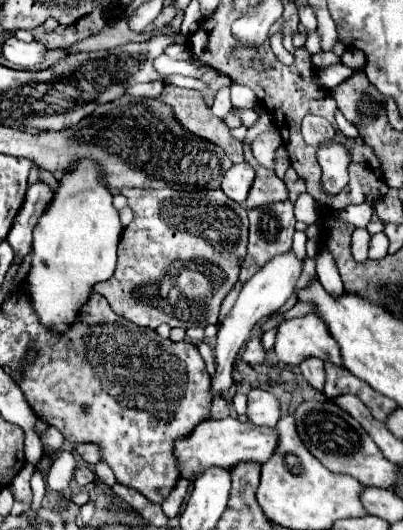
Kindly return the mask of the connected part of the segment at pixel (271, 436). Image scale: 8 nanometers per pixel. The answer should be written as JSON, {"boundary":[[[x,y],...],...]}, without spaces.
{"boundary":[[[226,417],[226,419],[208,419],[202,421],[188,437],[176,441],[176,459],[178,467],[184,479],[196,479],[200,473],[204,473],[208,467],[236,467],[238,463],[260,463],[268,461],[272,457],[272,451],[276,451],[278,445],[278,433],[272,427],[256,427],[250,421],[242,423],[238,419]]]}

